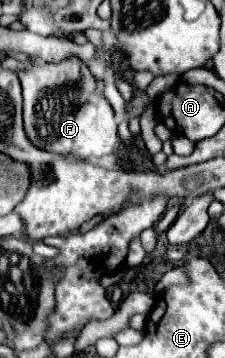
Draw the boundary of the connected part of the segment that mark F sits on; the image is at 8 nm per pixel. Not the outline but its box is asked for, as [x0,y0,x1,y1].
[18,57,118,159]

